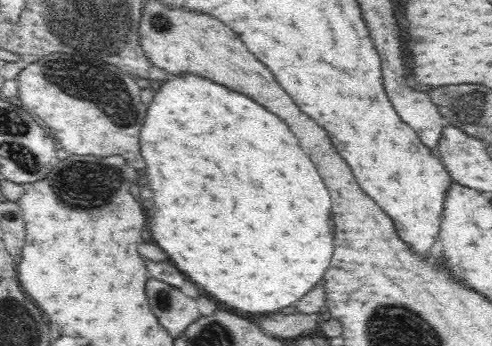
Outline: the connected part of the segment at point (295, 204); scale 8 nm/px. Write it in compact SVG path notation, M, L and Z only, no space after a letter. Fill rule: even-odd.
M173 75L169 81L161 83L159 91L155 93L151 105L147 107L145 121L141 125L141 155L145 159L145 171L149 179L149 187L153 193L153 207L147 209L147 229L155 243L167 253L169 261L173 263L175 269L181 269L181 273L195 283L209 299L213 299L217 305L233 311L233 313L273 313L279 311L287 305L297 303L325 273L333 249L333 241L303 241L303 239L327 239L329 229L331 229L331 211L329 211L329 195L325 185L321 183L321 177L317 175L313 163L305 153L301 153L297 139L291 135L287 125L275 117L273 113L265 111L261 105L255 101L249 101L247 97L233 93L221 85L215 85L208 79L197 77L196 75ZM307 227L317 227L319 233L309 233L307 237Z

